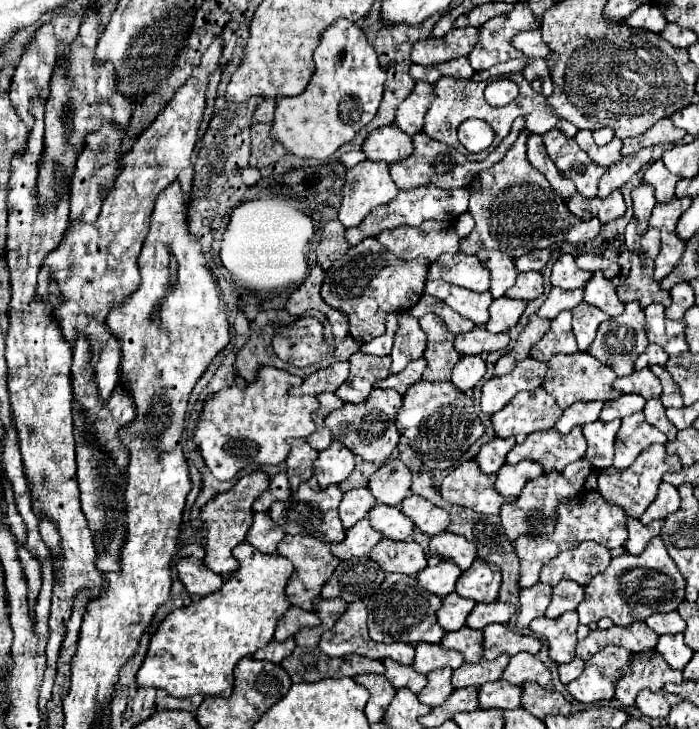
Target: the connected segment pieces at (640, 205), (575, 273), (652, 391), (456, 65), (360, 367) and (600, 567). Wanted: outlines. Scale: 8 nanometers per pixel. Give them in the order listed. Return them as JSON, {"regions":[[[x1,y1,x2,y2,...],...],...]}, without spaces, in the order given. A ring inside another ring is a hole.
{"regions":[[[641,183,639,187,633,189,633,207,635,207,635,219,639,223,639,231,647,229,647,221,651,217,651,211,657,203,655,195,653,195,653,187,649,187,649,183]],[[561,255,553,265,551,283,555,287,561,287,561,289,577,289,577,287,583,287,591,275,593,273,577,267,573,255]],[[643,369,643,371,633,371,627,377,617,377,613,383,615,389,619,389,621,393,637,393,645,399,651,397,659,397,661,395,661,383,659,379,653,375,651,369]],[[457,57,447,63,441,63,441,65,437,65,437,69,441,71,441,75,453,77,453,79,471,79,475,73,473,67,469,65,467,57]],[[357,351,351,355,349,363,351,363,349,377,337,389,335,395,345,403,363,403,373,391,375,383,379,379,389,377,391,357,375,357,375,355,365,355]],[[581,541,573,549,559,553,541,569,541,581,555,587,561,579,573,579,587,585,595,575,603,573,611,563,611,553,595,541]]]}

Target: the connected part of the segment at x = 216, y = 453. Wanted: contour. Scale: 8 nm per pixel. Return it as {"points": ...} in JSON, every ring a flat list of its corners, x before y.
{"points":[[261,367,257,381,245,389,233,385,207,399,203,417,195,427,195,441,215,479,229,481,249,465,281,465,289,455,287,439,305,439,313,433,311,413,319,409,317,397,289,395,289,389,301,383,303,379,297,375,275,367]]}

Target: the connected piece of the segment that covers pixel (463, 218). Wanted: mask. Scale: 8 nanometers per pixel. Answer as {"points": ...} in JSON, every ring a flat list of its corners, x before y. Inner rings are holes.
{"points":[[465,212,464,214,457,217,455,222,455,229,461,239,465,239,469,233,473,230,474,220,470,213]]}

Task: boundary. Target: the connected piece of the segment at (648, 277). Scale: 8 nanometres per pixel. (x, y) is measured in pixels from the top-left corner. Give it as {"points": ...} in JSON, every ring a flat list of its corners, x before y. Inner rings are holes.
{"points":[[631,253,631,273,617,287,617,295,621,301,639,301,645,309,651,303,661,303,663,307,671,305,669,291,663,291,657,281,653,281,653,259,643,257,639,253]]}

